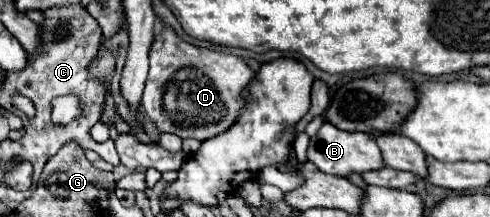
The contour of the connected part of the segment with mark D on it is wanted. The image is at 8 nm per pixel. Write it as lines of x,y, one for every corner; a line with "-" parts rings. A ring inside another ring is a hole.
169,27
155,37
151,45
151,67
145,81
145,111
161,133
173,133
181,139
207,141
225,133
247,107
243,91
255,79
253,69
235,55
211,49
199,49
181,41

